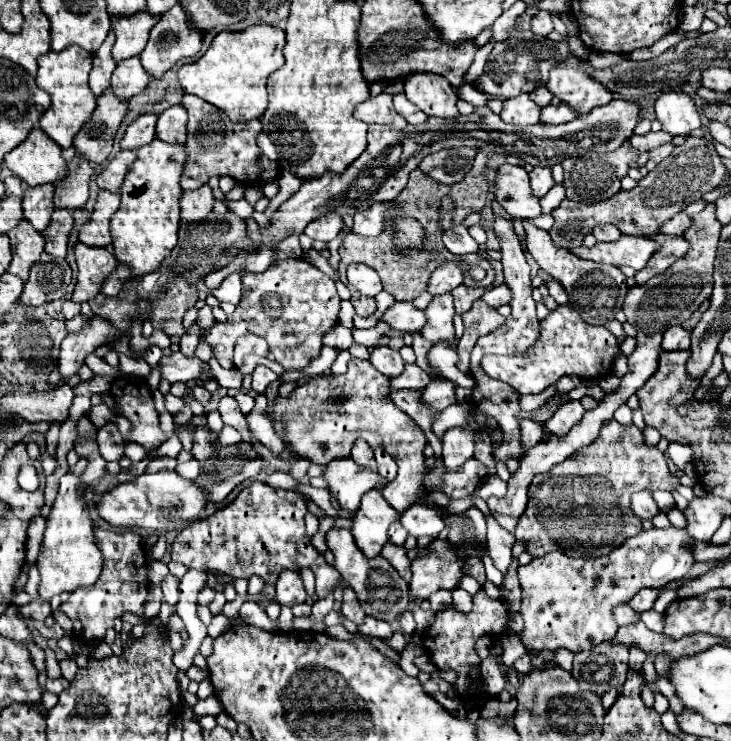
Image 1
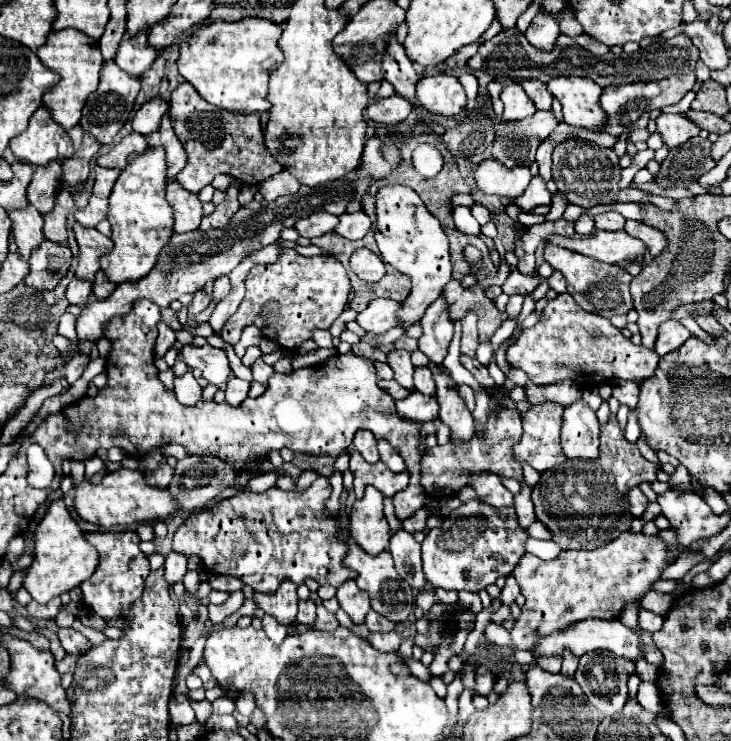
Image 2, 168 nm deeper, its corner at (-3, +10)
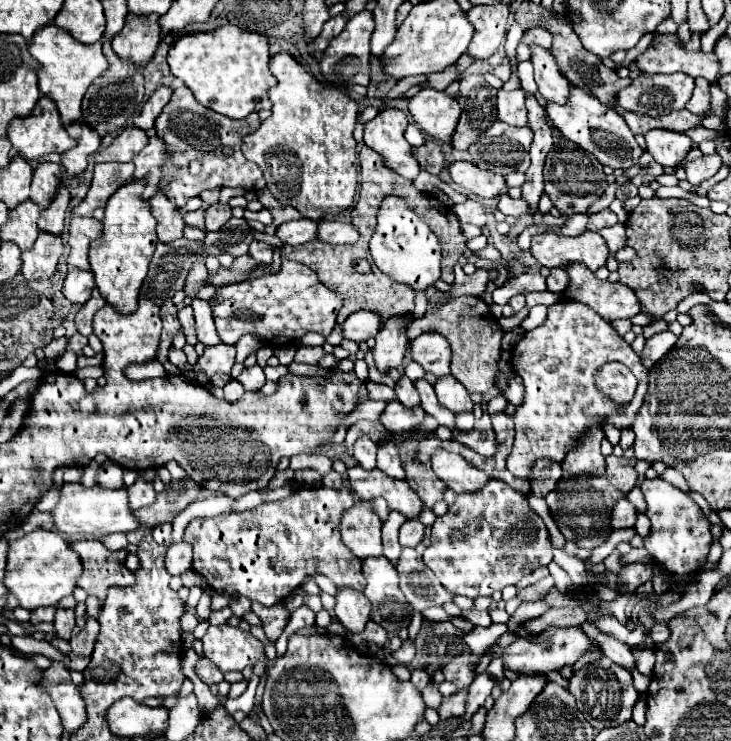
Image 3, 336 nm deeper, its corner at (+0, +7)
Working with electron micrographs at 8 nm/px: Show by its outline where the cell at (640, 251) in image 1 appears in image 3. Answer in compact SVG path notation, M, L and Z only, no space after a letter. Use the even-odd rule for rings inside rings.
M584 231L578 237L564 237L560 233L536 233L532 237L530 253L542 267L566 267L570 263L584 263L590 271L606 265L606 241L600 233Z

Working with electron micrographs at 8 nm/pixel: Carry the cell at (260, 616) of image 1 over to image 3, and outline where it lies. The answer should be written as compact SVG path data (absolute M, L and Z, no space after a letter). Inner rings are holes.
M222 607L222 609L218 609L218 611L212 611L212 613L210 613L208 623L210 623L210 625L226 625L230 617L232 617L230 607Z

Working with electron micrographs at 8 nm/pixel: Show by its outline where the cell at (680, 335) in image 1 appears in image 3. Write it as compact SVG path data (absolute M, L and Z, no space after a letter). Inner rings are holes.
M662 331L662 333L656 333L654 337L650 337L644 345L644 351L640 353L640 361L646 369L650 369L660 357L664 357L676 343L676 335L670 333L670 331Z

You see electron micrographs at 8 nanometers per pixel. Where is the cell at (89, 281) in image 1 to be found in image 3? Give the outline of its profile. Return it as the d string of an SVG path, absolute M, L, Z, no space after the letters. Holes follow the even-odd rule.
M72 215L70 219L70 255L68 265L78 269L90 269L88 265L88 247L94 239L98 239L102 233L102 223L94 217L78 217Z

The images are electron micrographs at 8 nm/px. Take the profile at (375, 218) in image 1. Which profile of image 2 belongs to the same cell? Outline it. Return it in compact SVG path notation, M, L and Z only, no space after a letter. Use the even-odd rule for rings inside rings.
M357 210L353 214L345 212L339 216L339 224L335 232L347 240L359 240L371 230L371 218L365 214L365 210Z

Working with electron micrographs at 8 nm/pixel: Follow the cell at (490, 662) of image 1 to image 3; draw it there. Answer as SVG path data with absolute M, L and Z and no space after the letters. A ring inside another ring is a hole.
M462 689L458 693L452 693L450 697L444 697L442 699L442 705L438 707L440 719L462 715L464 709L466 709L466 697L468 697L468 689Z

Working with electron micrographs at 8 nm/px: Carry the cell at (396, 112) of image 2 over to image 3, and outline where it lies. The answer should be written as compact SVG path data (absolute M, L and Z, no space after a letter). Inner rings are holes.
M398 109L380 111L364 129L364 145L382 155L388 169L396 171L404 179L416 179L420 165L412 155L412 145L404 139L408 119Z

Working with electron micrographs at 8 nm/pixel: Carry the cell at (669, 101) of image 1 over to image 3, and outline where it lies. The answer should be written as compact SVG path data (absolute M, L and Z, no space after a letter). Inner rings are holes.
M654 129L646 133L644 137L646 137L646 151L662 167L676 169L682 163L682 159L688 155L688 151L692 149L692 141L684 133Z

